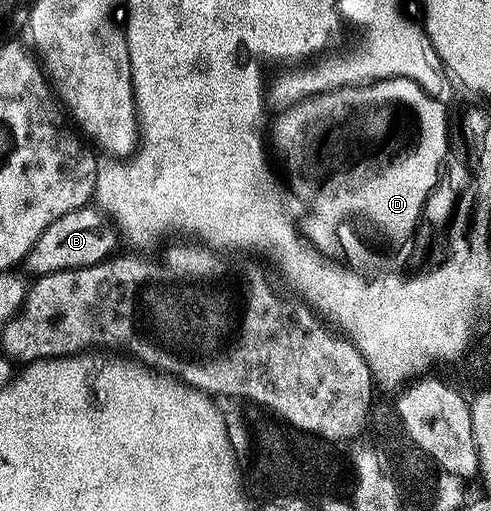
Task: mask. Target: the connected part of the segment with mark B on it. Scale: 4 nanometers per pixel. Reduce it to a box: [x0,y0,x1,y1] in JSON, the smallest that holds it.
[25,204,116,276]

